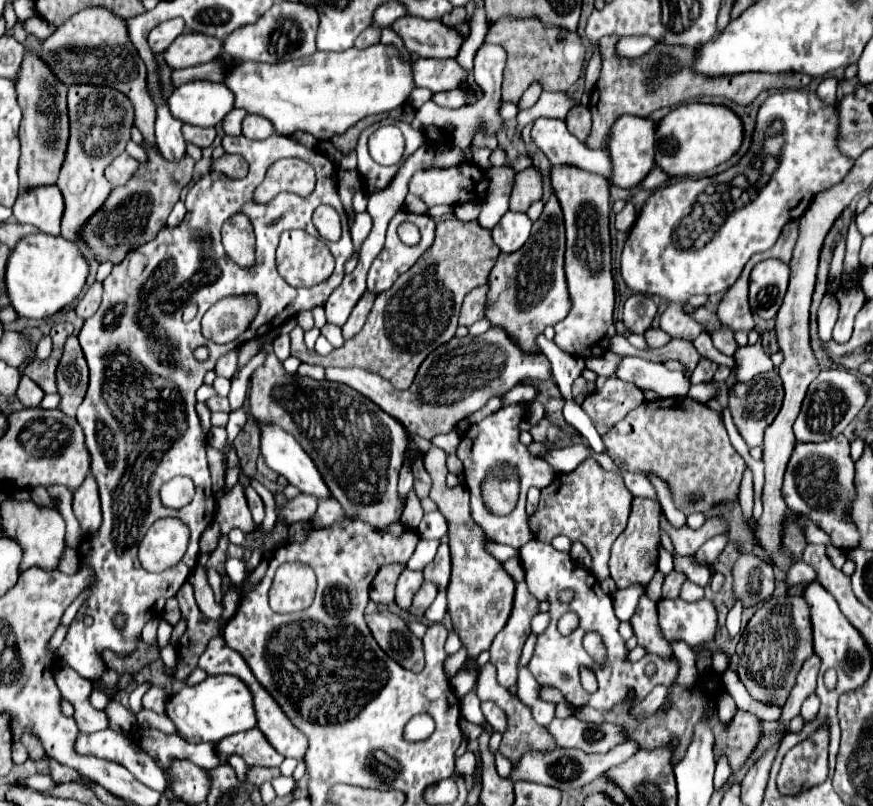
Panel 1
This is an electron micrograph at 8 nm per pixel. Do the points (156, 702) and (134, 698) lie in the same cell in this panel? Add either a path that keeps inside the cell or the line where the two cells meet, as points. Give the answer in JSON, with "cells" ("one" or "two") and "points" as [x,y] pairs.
{"cells":"two","points":[[143,709],[143,706],[141,705],[141,699],[143,698],[143,695],[145,695],[145,693],[152,686]]}

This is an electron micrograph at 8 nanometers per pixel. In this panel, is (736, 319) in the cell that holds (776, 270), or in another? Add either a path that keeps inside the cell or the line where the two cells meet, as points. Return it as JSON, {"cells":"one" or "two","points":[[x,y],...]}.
{"cells":"two","points":[[755,317],[752,314],[748,300],[750,274],[757,263],[761,263],[761,261],[765,261],[771,256]]}

